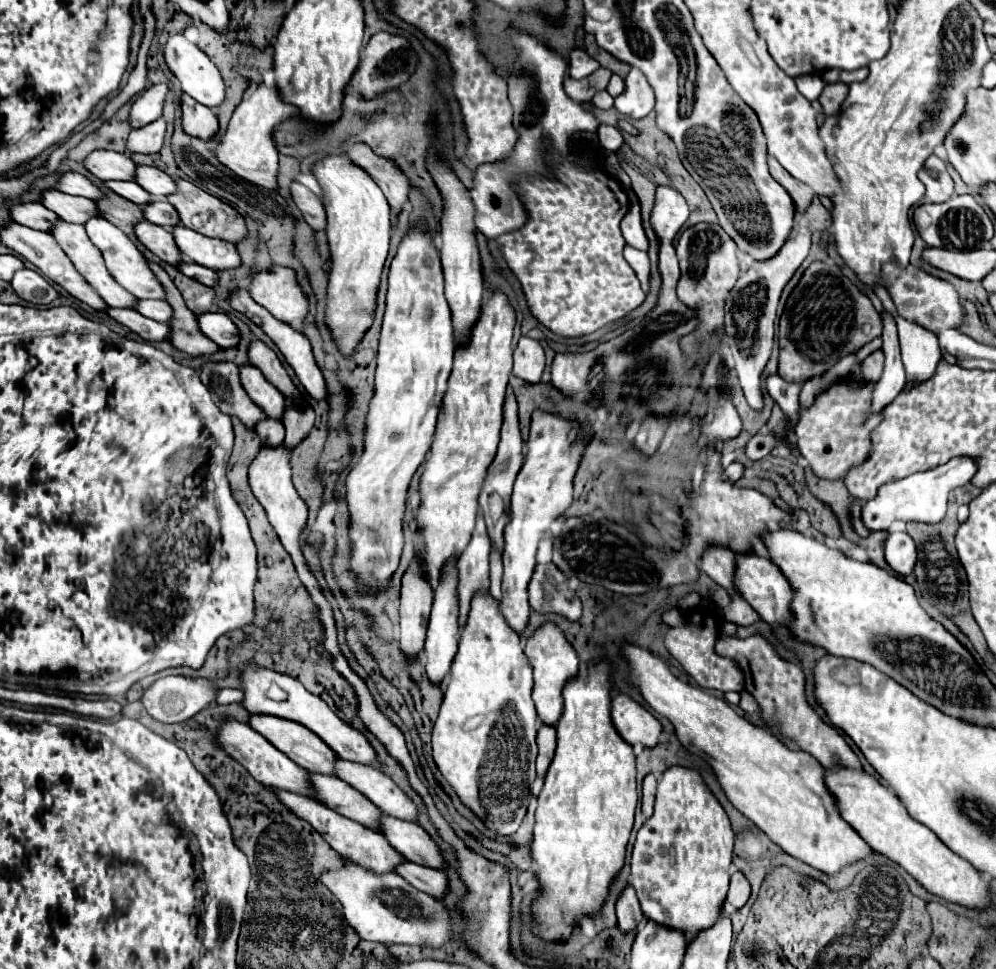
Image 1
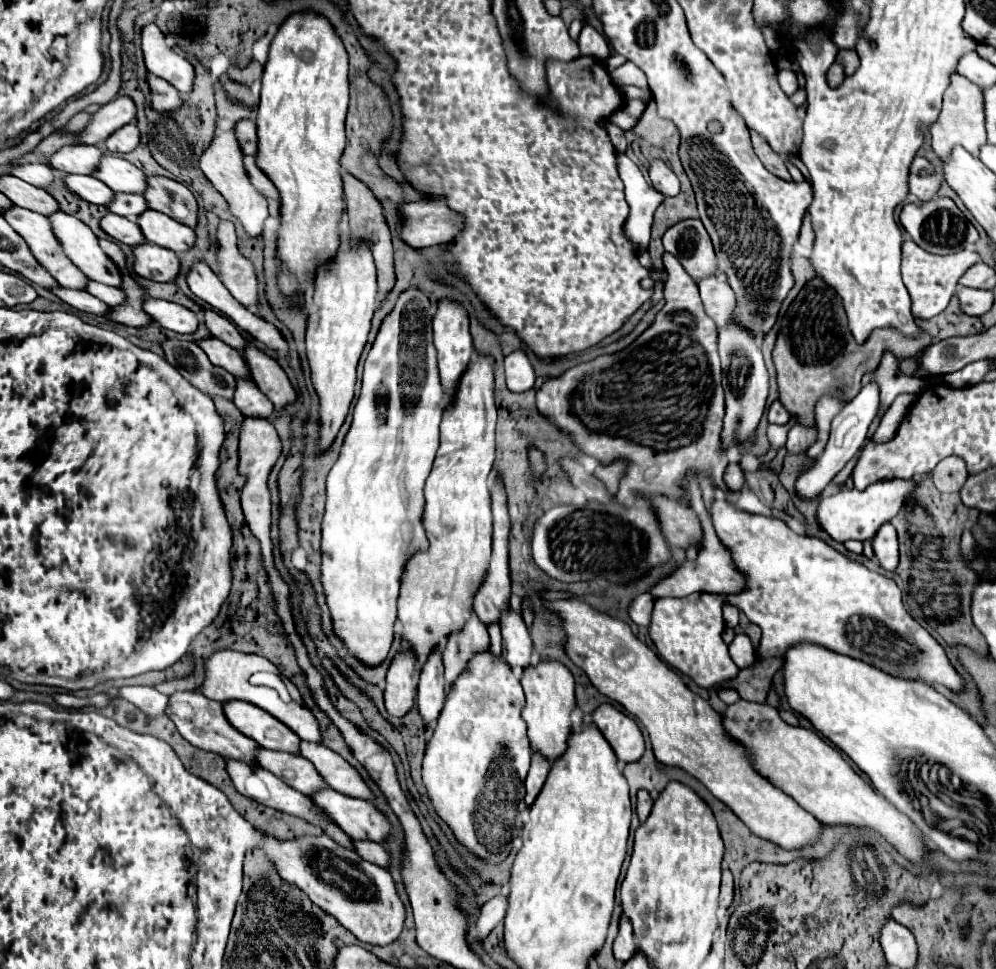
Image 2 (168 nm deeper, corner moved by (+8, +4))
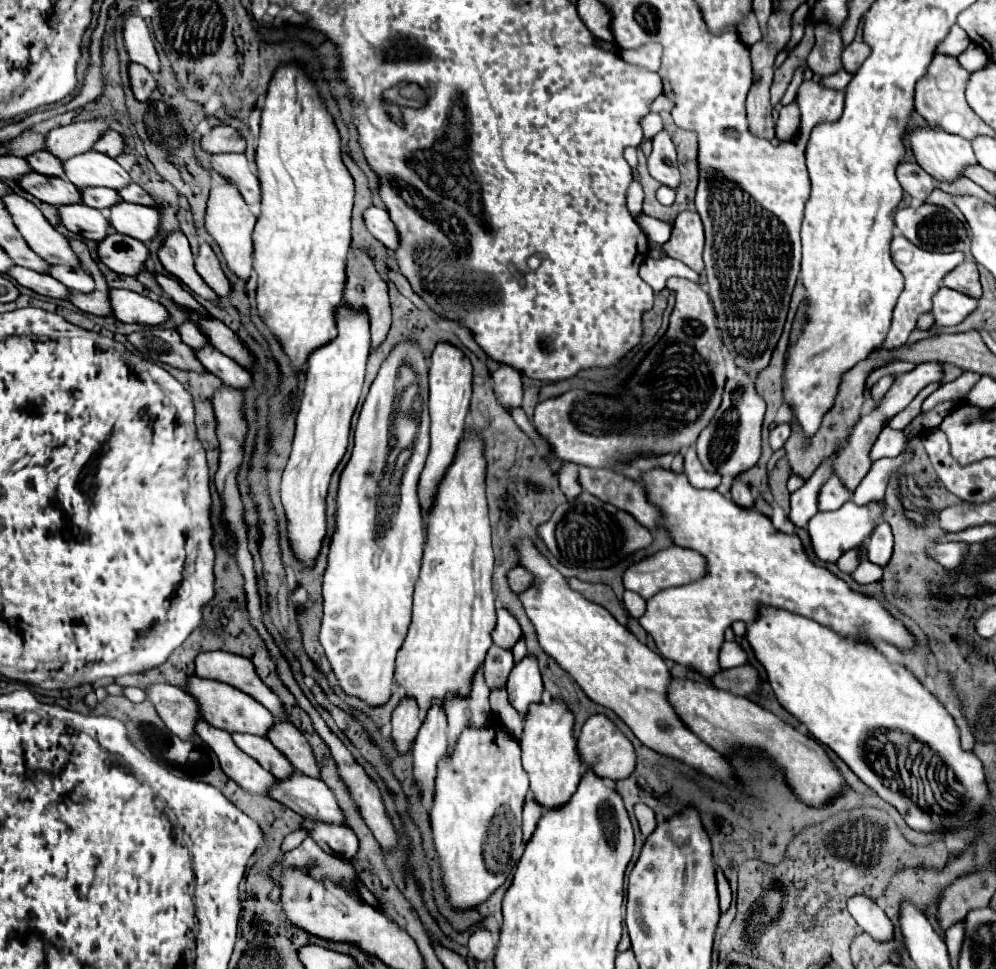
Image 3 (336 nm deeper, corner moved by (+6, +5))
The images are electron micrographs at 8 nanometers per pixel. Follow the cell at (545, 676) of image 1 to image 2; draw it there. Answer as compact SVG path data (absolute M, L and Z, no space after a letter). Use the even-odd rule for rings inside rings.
M540 661L532 665L522 675L522 687L526 695L526 705L522 709L522 717L528 725L528 739L534 753L548 757L550 765L564 755L568 749L568 739L572 735L570 713L574 709L574 677L572 673L556 661Z

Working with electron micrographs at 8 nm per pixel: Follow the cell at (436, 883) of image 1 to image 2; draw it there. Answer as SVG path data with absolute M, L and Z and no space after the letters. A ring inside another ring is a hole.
M352 841L352 849L364 859L364 861L370 861L378 867L388 867L390 863L390 857L388 853L384 851L384 847L380 843L374 843L374 841Z

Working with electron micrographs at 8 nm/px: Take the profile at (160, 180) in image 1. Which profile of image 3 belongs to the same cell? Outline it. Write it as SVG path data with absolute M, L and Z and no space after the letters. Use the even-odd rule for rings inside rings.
M96 150L68 158L64 162L64 178L78 188L106 186L120 190L132 184L130 174L114 158L108 158Z

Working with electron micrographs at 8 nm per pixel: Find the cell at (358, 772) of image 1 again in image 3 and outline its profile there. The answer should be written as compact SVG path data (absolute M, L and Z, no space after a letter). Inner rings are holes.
M274 720L274 728L268 732L268 740L288 756L288 760L292 762L292 766L300 772L304 772L306 776L312 778L320 778L320 766L316 762L316 758L312 756L312 748L306 740L306 736L292 726L290 722L284 720Z

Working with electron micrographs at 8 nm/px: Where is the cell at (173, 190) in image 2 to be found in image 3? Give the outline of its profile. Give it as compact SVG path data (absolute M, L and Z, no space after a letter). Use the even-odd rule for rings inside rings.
M130 184L128 188L122 188L120 190L120 196L124 202L134 202L134 204L142 204L142 206L156 206L158 202L148 194L144 192L138 184Z

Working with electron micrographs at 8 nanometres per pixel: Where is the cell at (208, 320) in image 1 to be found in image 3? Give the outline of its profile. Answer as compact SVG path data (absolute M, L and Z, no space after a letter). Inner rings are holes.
M112 290L112 308L114 318L122 322L160 326L168 320L168 310L164 304L132 290Z

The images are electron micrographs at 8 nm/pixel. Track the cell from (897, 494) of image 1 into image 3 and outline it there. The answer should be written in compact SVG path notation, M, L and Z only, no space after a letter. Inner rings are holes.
M848 500L838 510L818 512L816 516L812 516L812 520L808 522L808 534L810 534L812 548L818 554L818 558L824 562L836 562L846 550L856 548L862 540L872 536L872 532L876 530L876 526L880 524L884 516L884 508L886 508L884 500L874 500L864 506L852 504L852 500Z

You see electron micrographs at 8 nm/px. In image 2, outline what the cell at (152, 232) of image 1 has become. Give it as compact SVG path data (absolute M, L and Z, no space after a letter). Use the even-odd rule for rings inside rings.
M106 213L100 219L100 227L102 227L104 233L108 233L118 243L124 243L124 245L130 245L130 247L146 243L146 239L142 237L142 231L138 229L138 225L134 221L128 221L126 217L118 217L114 213Z

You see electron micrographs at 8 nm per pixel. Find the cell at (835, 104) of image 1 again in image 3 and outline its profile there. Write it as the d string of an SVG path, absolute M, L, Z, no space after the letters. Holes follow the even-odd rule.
M818 24L816 44L808 56L810 70L820 78L836 74L838 70L842 70L842 50L844 50L844 44L842 44L840 32L826 24Z

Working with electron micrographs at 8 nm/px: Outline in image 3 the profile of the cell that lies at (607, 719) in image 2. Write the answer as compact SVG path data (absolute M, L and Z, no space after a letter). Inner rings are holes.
M594 714L586 720L578 736L578 754L588 766L594 768L594 772L598 772L598 776L610 778L610 780L626 778L636 768L634 744L618 730L618 726L606 714Z

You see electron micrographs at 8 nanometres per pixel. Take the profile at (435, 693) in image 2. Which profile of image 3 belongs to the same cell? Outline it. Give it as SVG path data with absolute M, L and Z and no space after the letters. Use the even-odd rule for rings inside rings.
M436 702L428 708L418 736L414 740L414 778L420 786L420 792L430 804L434 794L434 778L436 778L436 764L442 756L446 756L448 740L446 740L448 724L442 706Z

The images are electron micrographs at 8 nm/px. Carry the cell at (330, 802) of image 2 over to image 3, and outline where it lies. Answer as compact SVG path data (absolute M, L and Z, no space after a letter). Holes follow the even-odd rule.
M294 772L292 778L278 780L270 796L304 818L346 826L346 816L338 806L336 794L320 778L310 778L302 772Z

